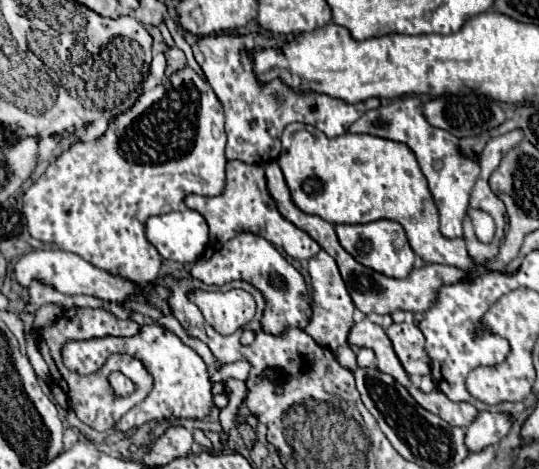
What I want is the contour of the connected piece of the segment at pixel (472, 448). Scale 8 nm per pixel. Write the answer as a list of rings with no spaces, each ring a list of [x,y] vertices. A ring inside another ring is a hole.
[[[480,412],[476,420],[466,428],[464,444],[468,452],[482,452],[484,448],[498,444],[510,432],[512,418],[508,414]]]

